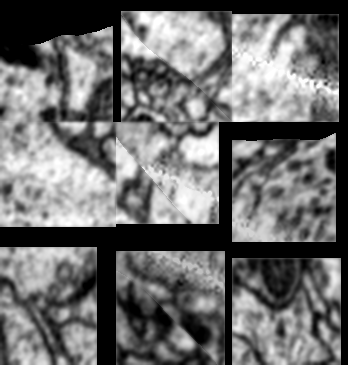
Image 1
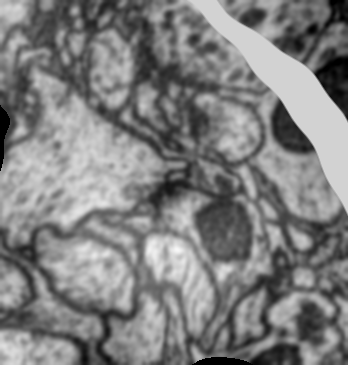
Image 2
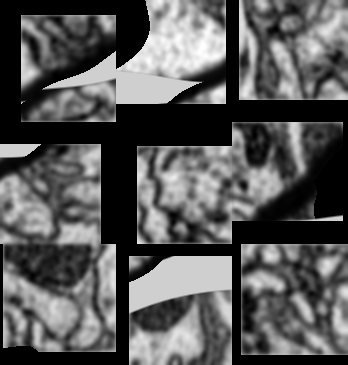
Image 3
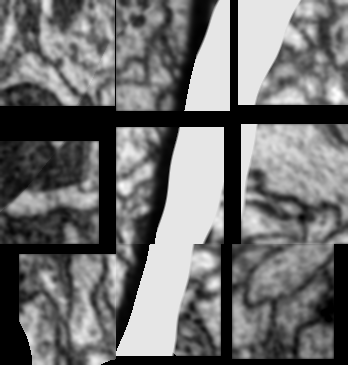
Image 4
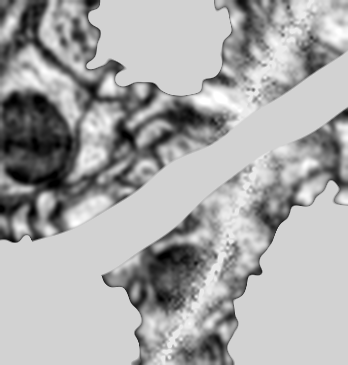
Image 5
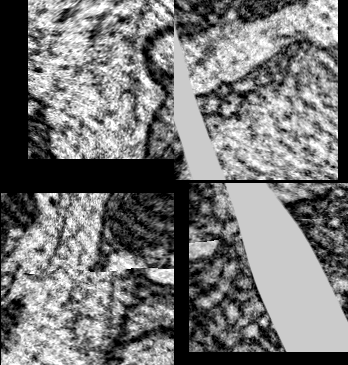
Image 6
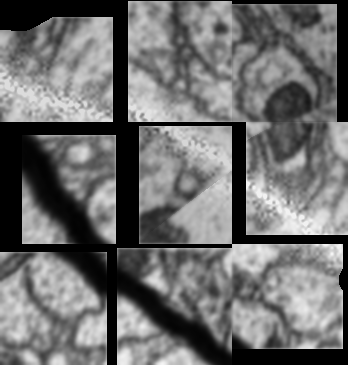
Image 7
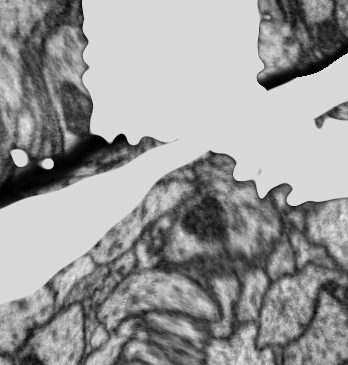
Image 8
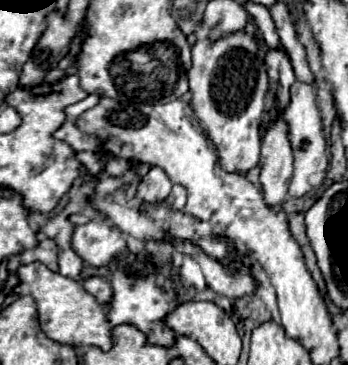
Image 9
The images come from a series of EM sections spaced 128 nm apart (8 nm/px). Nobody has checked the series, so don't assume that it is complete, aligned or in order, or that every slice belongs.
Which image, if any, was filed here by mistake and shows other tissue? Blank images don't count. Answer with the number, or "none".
6

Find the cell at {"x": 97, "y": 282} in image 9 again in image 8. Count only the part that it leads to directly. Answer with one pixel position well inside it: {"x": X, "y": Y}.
{"x": 252, "y": 299}

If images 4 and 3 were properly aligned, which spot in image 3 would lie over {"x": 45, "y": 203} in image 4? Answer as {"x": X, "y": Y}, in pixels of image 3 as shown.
{"x": 161, "y": 344}

